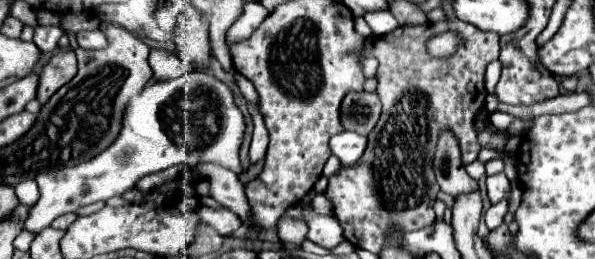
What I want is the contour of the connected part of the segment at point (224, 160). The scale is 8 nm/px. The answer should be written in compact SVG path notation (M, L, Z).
M192 71L184 77L158 81L132 99L124 113L124 127L118 139L100 155L64 171L48 171L36 177L40 187L38 203L28 211L24 229L38 235L50 223L78 207L106 201L132 189L144 175L164 171L172 165L216 163L236 175L242 173L238 149L244 137L244 117L238 111L230 89L212 73Z

